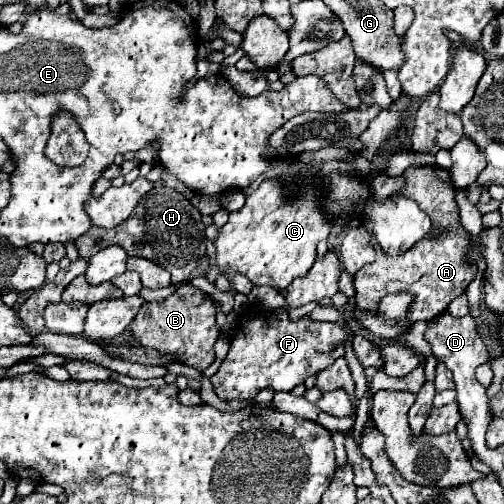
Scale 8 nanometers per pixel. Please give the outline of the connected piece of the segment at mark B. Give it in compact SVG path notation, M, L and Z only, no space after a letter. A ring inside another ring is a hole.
M180 284L164 302L144 302L142 318L134 318L130 328L140 346L156 348L164 354L178 354L180 362L194 366L198 372L214 362L214 344L220 336L216 306L206 292L194 288L192 284Z

